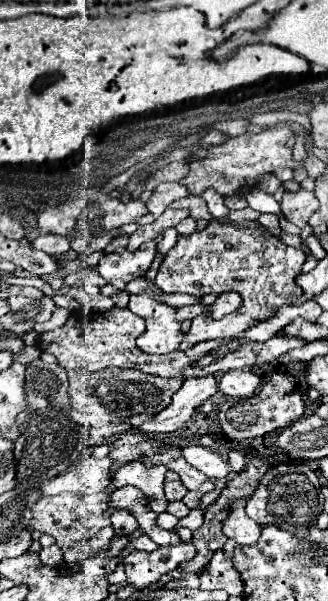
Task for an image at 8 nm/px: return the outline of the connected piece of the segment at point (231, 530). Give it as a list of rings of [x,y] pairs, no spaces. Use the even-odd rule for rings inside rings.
[[[239,498],[229,504],[229,516],[223,522],[223,532],[227,538],[237,540],[237,544],[255,544],[261,526],[245,514],[245,504],[249,498]]]

